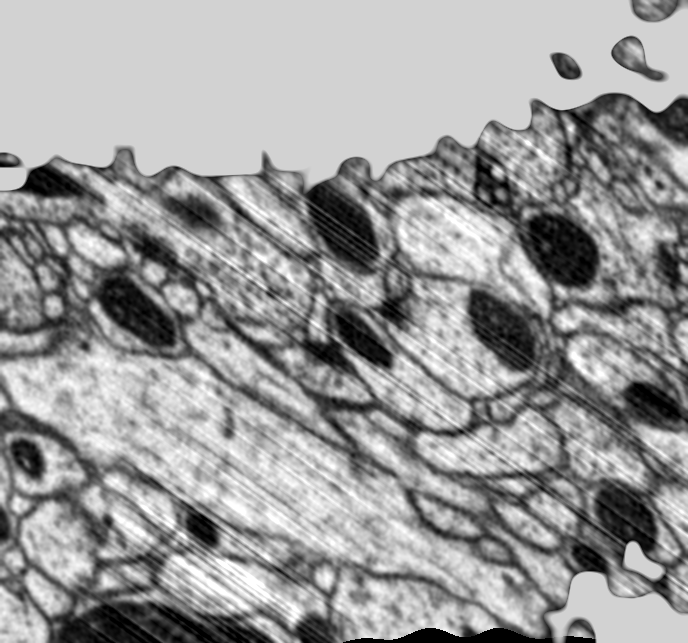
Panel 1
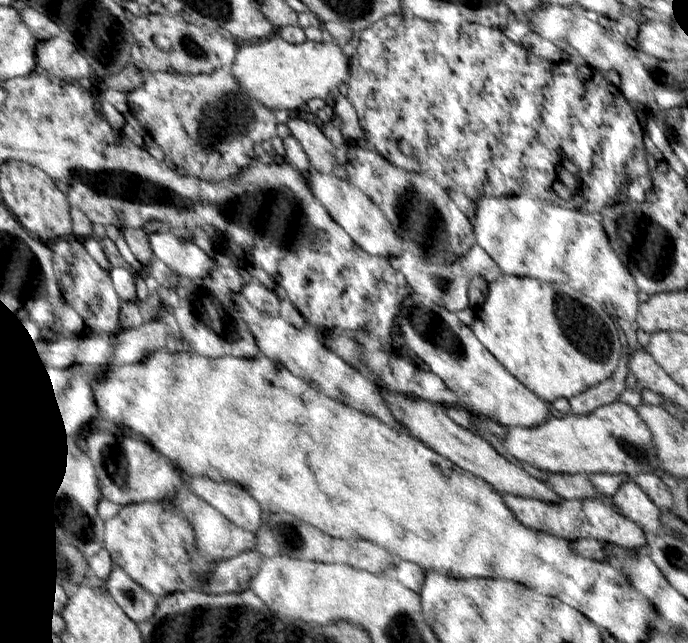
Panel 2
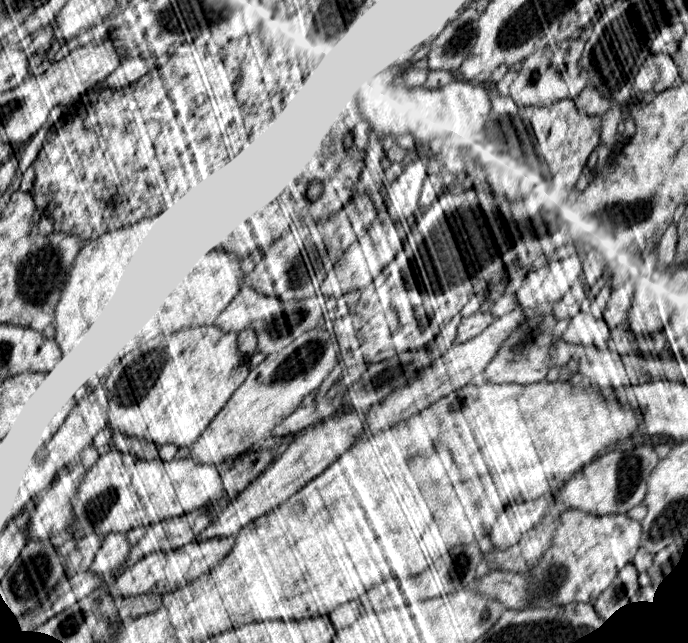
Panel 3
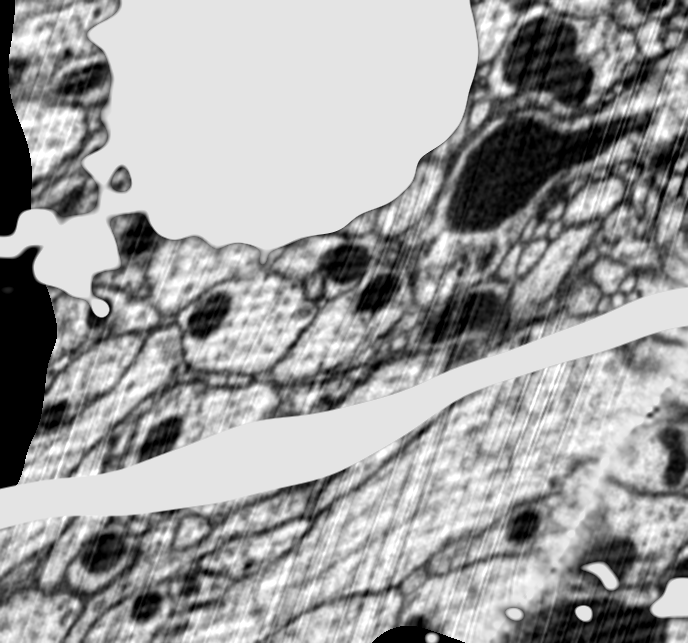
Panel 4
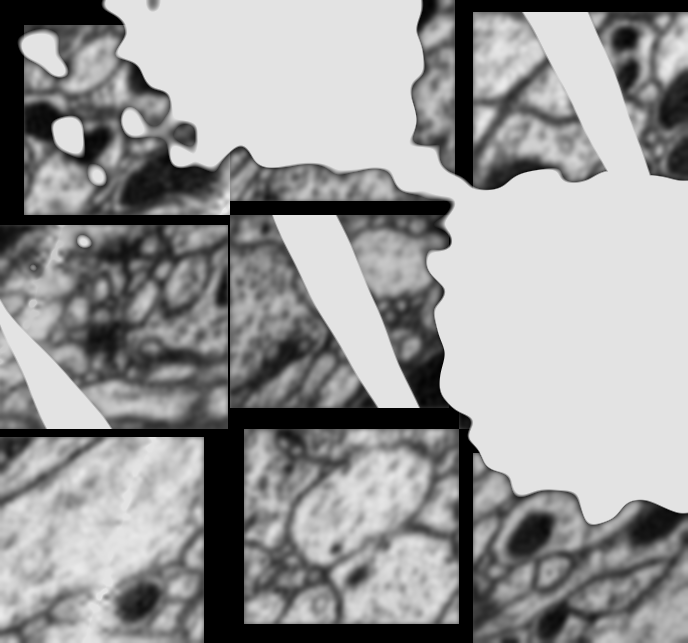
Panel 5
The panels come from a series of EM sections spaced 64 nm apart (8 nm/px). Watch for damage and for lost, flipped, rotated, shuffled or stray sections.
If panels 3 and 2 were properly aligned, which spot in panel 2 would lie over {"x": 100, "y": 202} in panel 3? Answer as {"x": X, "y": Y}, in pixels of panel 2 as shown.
{"x": 581, "y": 180}

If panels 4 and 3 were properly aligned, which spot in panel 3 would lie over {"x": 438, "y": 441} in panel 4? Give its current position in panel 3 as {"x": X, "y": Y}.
{"x": 357, "y": 474}

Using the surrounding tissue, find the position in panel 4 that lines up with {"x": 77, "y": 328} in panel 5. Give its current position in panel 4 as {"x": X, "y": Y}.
{"x": 611, "y": 246}

